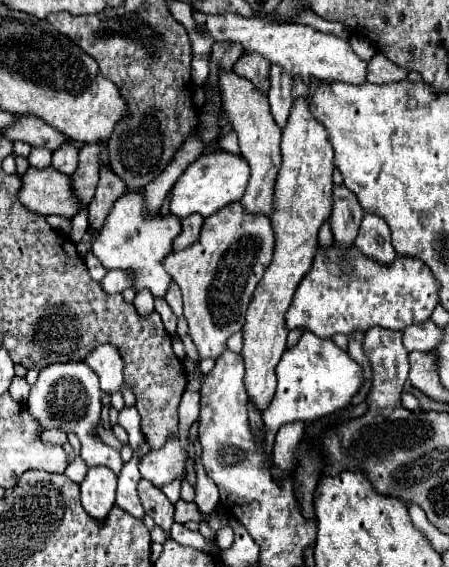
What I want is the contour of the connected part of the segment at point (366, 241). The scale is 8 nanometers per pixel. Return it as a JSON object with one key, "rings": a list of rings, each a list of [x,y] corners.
{"rings":[[[365,214],[359,234],[355,238],[355,246],[373,262],[393,264],[397,254],[391,246],[391,232],[385,220],[375,214]]]}

